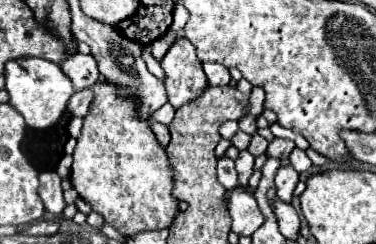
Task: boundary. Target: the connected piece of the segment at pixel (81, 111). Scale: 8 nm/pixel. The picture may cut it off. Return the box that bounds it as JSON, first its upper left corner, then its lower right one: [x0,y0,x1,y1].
[67,89,93,117]

